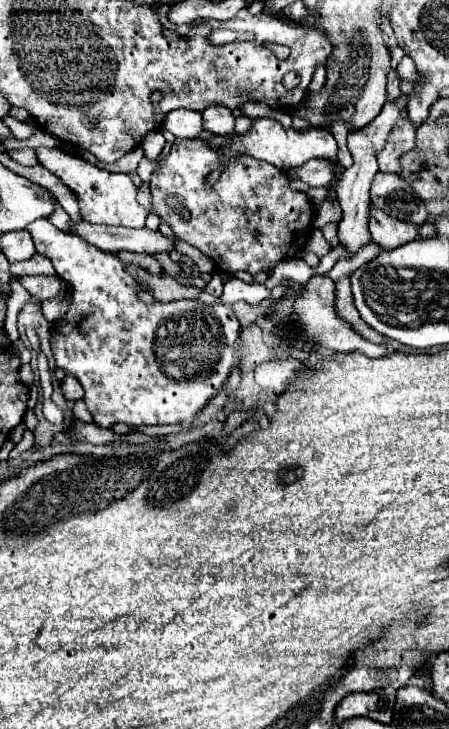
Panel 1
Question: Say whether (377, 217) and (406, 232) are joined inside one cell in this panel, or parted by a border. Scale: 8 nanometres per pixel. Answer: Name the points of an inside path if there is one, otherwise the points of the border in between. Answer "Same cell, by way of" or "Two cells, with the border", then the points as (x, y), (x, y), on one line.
Same cell, by way of (388, 228)

